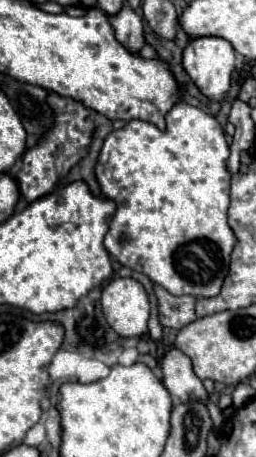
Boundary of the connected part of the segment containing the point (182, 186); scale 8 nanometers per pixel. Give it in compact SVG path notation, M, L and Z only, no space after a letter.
M177 101L171 111L165 115L165 131L157 129L153 123L147 123L147 121L129 121L123 129L117 129L117 131L111 131L107 137L105 137L105 143L101 147L101 153L99 153L99 159L97 159L97 165L95 165L95 177L99 181L99 187L101 187L101 193L105 195L105 199L111 199L115 201L117 205L117 211L113 215L113 221L111 221L111 227L105 235L105 249L125 267L133 269L133 271L139 271L143 275L147 275L153 283L161 285L163 289L167 289L169 293L173 295L193 295L193 297L213 297L217 295L217 291L221 289L221 283L229 271L229 255L233 251L233 243L237 243L237 239L233 239L233 231L229 231L229 223L227 223L227 209L229 209L229 181L231 181L231 175L227 171L227 159L229 159L229 145L227 145L227 139L225 139L225 133L221 129L221 125L217 123L217 119L209 113L205 113L203 109L199 107L193 107L193 105L187 105L185 101Z

